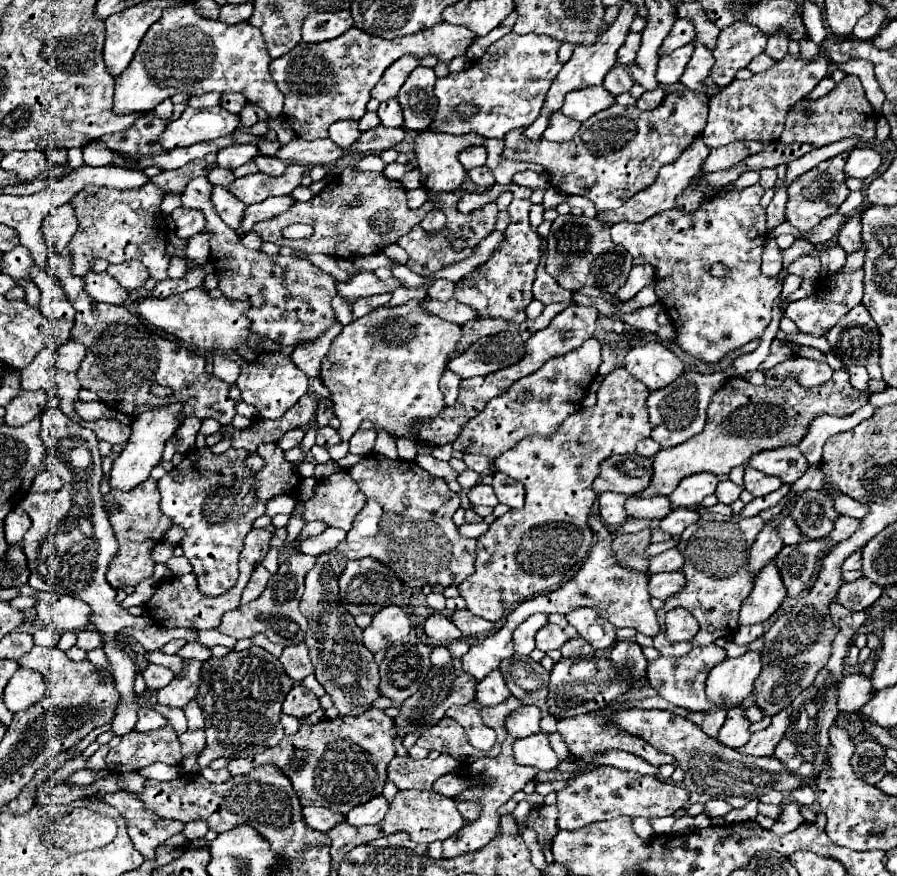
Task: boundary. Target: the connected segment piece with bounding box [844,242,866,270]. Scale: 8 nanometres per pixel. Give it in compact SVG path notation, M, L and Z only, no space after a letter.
M862 242L862 248L856 250L856 254L852 252L852 254L848 256L848 260L846 260L846 264L844 264L844 270L858 270L858 268L862 268L864 256L866 256L866 244Z

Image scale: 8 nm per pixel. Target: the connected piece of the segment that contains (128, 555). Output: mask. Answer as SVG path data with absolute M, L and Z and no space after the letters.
M148 478L146 482L142 482L132 492L112 490L112 496L116 500L120 500L120 504L122 504L122 508L118 512L110 512L110 526L114 528L116 540L120 544L120 552L110 562L106 578L108 578L108 582L114 588L136 586L142 580L146 580L146 578L152 576L154 562L150 558L150 552L162 540L162 536L166 534L166 530L172 526L172 520L166 514L162 514L162 510L160 510L158 488L156 488L156 480L154 478Z

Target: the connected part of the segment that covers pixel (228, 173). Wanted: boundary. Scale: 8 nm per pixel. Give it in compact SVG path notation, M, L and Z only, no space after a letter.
M214 168L210 174L208 174L208 180L210 184L214 186L228 186L230 182L234 182L234 174L230 168Z

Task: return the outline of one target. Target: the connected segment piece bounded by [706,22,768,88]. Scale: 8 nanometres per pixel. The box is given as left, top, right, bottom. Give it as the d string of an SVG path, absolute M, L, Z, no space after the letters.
M738 22L724 28L714 50L716 64L712 74L706 78L706 84L716 84L720 88L728 86L740 68L746 68L754 56L764 52L766 40L768 36L748 22Z

